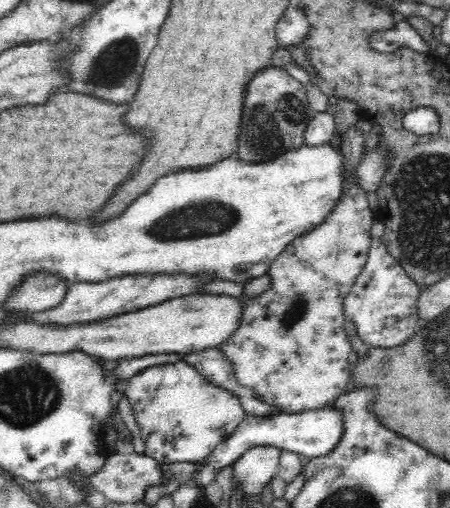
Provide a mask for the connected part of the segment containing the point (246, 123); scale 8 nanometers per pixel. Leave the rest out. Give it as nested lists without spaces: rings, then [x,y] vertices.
[[[284,67],[262,68],[246,84],[239,132],[239,158],[247,162],[269,162],[288,150],[304,145],[306,124],[313,118],[306,97],[306,85],[293,78]]]

